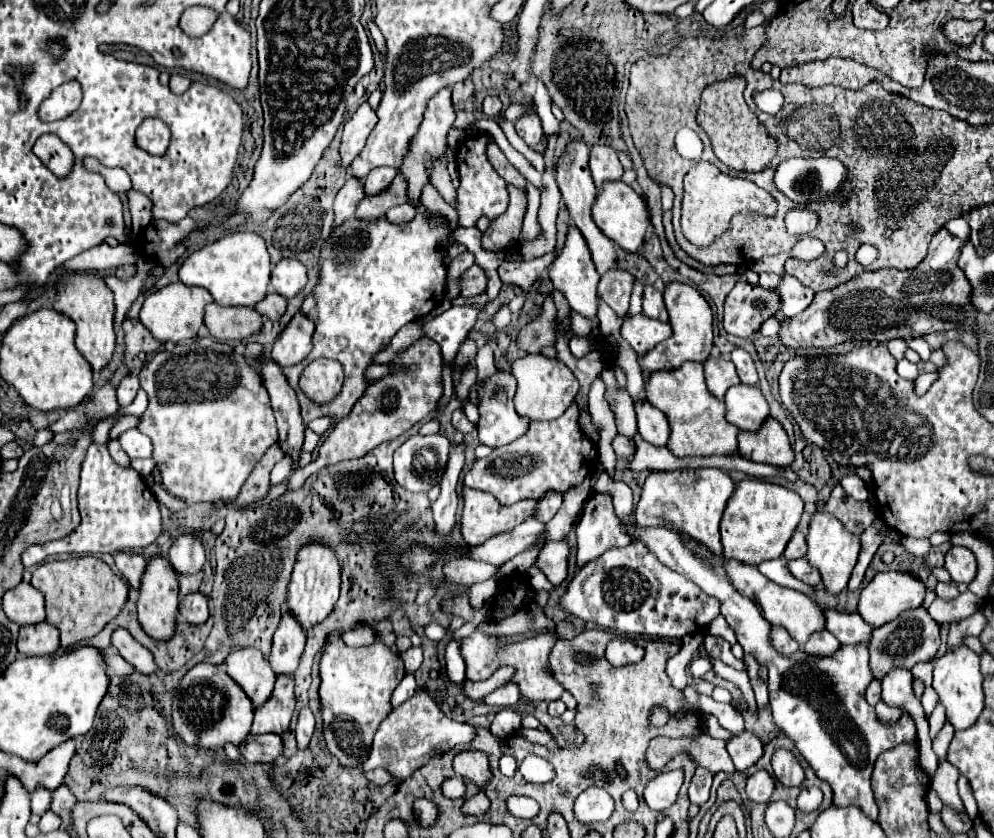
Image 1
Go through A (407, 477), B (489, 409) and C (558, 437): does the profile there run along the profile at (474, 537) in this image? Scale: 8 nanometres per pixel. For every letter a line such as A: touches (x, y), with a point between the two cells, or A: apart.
A: apart
B: apart
C: touches (497, 499)

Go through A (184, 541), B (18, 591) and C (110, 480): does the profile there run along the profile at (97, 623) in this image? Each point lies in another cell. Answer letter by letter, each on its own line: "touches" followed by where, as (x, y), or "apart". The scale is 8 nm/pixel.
A: apart
B: touches (43, 597)
C: touches (45, 560)

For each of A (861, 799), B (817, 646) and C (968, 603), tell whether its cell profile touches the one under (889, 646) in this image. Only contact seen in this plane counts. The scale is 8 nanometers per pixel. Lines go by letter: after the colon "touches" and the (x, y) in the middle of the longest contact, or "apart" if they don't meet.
A: touches (870, 663)
B: apart
C: touches (933, 617)

